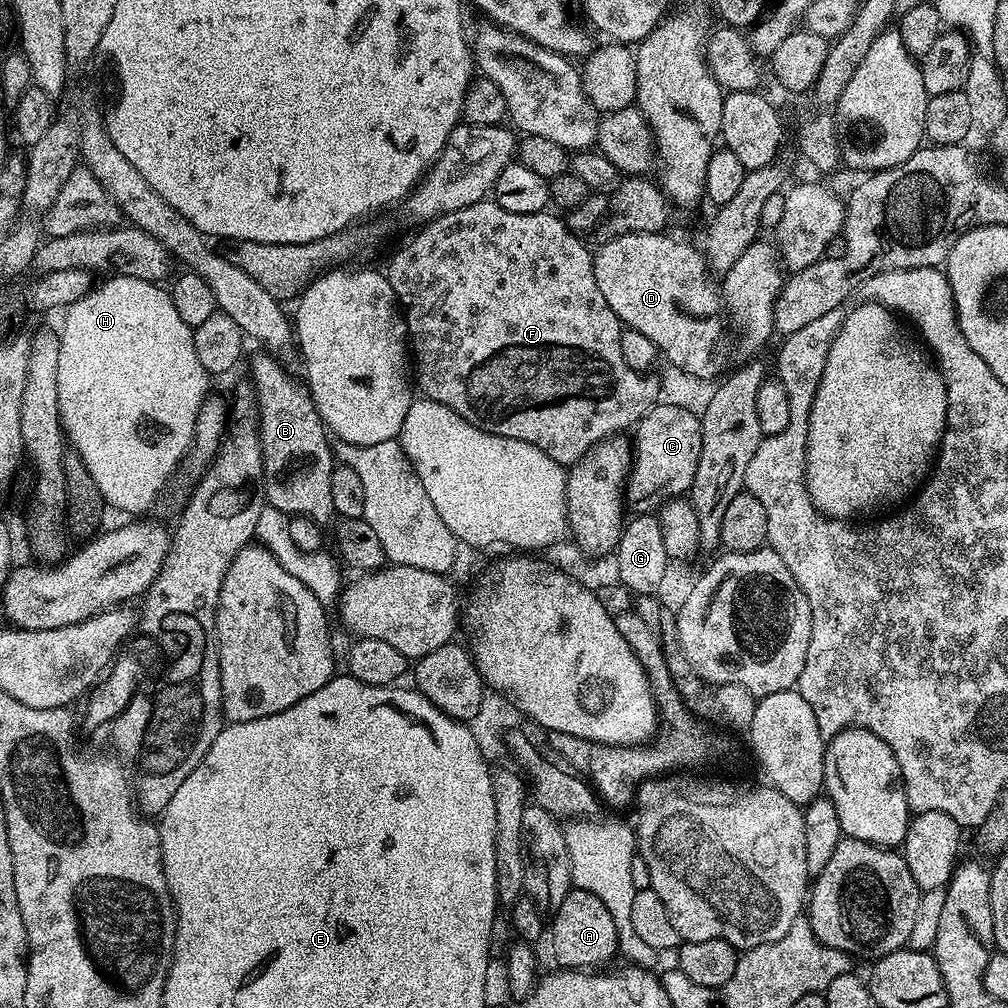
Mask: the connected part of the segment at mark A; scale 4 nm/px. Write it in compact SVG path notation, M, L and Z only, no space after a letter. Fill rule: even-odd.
M573 887L567 894L566 898L562 898L562 902L555 905L553 916L550 916L550 935L553 938L554 958L556 964L564 970L596 970L604 964L613 955L617 955L616 931L614 930L614 918L610 918L610 910L606 910L606 906L602 906L602 901L594 898L594 894L590 894L586 890Z

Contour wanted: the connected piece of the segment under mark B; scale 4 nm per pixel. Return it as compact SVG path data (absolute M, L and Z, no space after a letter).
M259 354L252 360L252 377L250 383L256 392L256 405L260 407L260 445L264 459L264 482L262 496L266 504L276 507L289 518L305 516L316 524L327 525L328 519L333 519L332 499L330 498L330 474L334 467L332 448L328 445L329 433L320 420L318 410L308 393L307 383L295 380L281 361L272 354Z

